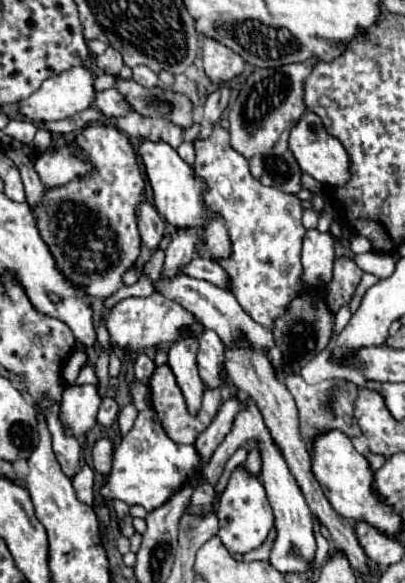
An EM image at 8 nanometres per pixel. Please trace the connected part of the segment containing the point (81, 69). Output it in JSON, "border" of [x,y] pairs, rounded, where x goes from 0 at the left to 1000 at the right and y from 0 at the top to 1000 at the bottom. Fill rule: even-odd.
{"border":[[[188,113],[148,130],[128,130],[104,141],[104,148],[64,172],[44,175],[44,189],[54,199],[64,199],[79,209],[123,209],[123,206],[158,206],[168,199],[183,199],[212,185],[222,185],[232,168],[232,130],[212,113]]]}

